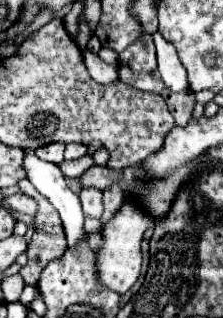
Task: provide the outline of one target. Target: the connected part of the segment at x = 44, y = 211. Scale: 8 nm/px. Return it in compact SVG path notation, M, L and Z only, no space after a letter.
M26 178L19 181L18 187L22 193L33 197L38 206L34 221L35 232L27 247L29 263L25 267L21 267L21 271L19 271L19 275L25 279L25 283L37 285L41 269L45 267L45 263L49 263L49 259L57 259L57 255L61 255L61 251L65 251L67 239L65 239L63 223L51 203L45 197L37 198L38 191Z

